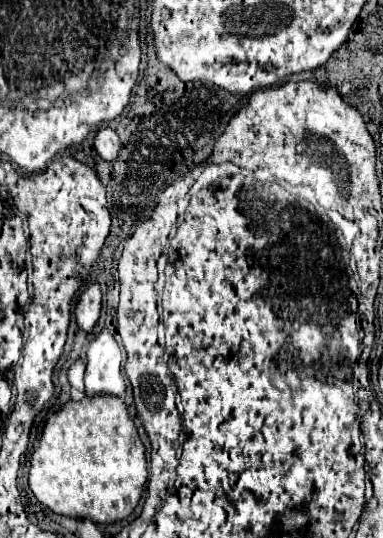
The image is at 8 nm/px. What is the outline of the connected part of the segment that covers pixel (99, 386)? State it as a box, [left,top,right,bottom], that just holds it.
[86,329,126,397]

